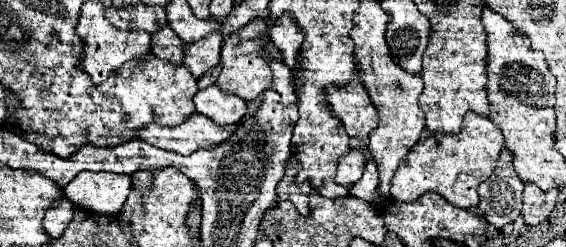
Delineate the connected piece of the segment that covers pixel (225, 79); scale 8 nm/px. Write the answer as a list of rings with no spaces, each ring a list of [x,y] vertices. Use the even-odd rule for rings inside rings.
[[[227,37],[221,47],[223,71],[217,79],[217,85],[221,91],[239,95],[245,101],[259,97],[267,91],[267,87],[271,87],[271,65],[267,65],[267,57],[279,57],[279,61],[283,61],[279,49],[275,49],[273,43],[267,45],[267,49],[259,49],[257,41],[239,41],[239,37]]]

